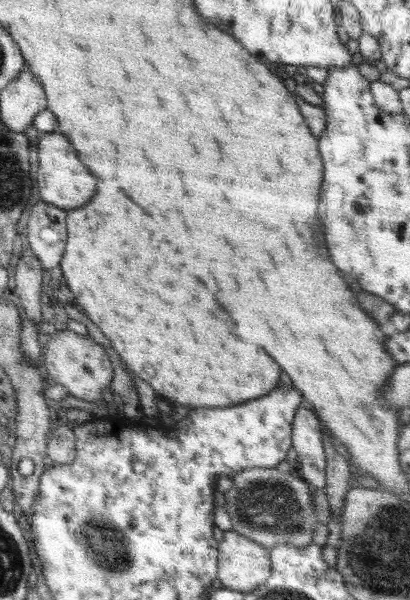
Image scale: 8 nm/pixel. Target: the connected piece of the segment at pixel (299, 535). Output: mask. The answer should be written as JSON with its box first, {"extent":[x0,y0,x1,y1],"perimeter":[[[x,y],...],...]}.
{"extent":[218,467,317,550],"perimeter":[[[249,467],[229,476],[231,489],[218,496],[228,512],[231,530],[270,550],[277,544],[306,547],[313,543],[317,515],[313,497],[302,478],[276,468]]]}

